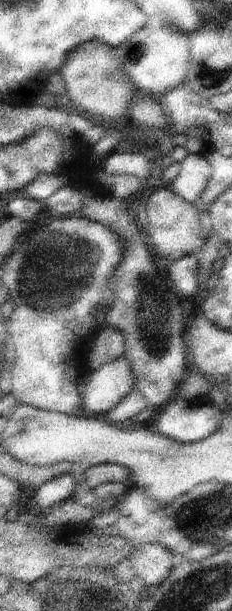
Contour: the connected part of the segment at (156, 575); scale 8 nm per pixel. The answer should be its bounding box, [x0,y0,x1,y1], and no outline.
[128,543,174,588]

